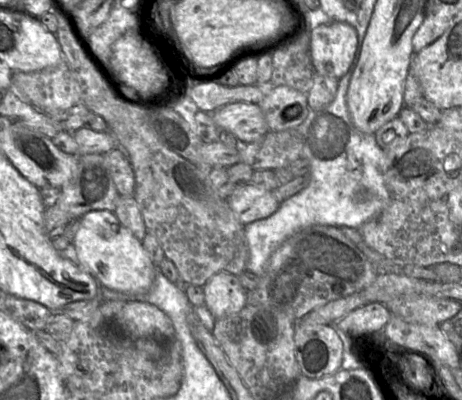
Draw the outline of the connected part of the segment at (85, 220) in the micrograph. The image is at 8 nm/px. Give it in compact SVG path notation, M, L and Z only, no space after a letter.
M94 210L80 218L73 244L81 267L89 272L102 287L126 294L143 295L155 280L157 266L150 259L142 242L124 227L114 212Z

